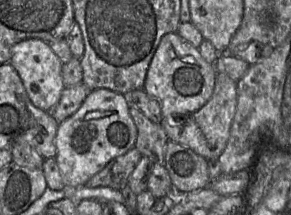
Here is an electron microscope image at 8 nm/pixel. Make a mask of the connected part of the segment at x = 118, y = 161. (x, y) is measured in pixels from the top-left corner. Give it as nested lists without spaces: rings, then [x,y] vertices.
[[[135,147],[131,148],[123,155],[109,161],[84,186],[88,188],[110,187],[121,190],[128,184],[128,178],[141,157],[141,153]]]

